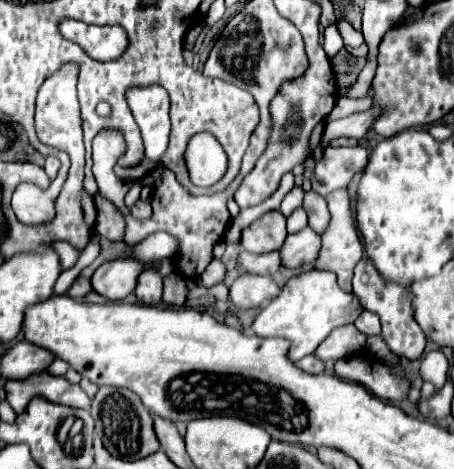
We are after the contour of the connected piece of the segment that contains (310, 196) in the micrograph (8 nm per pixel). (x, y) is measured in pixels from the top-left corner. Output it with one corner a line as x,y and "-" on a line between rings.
308,190
304,194
304,210
308,214
308,220
310,220
310,228
316,230
316,232
322,232
318,228
326,228
328,222
330,222
330,212
328,212
328,206
326,206
326,200
320,198
314,190

